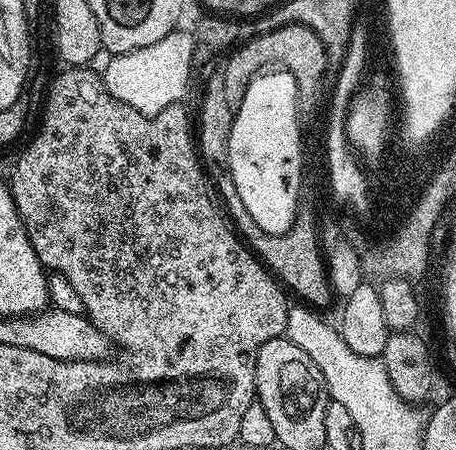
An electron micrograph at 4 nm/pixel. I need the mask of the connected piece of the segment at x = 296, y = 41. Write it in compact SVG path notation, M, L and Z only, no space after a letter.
M287 25L275 28L250 42L242 42L224 59L225 71L219 74L223 84L223 96L235 108L243 100L251 80L256 78L266 68L284 68L295 76L298 91L302 95L310 95L316 89L317 82L321 79L321 69L324 58L321 46L318 46L317 34L309 26Z

